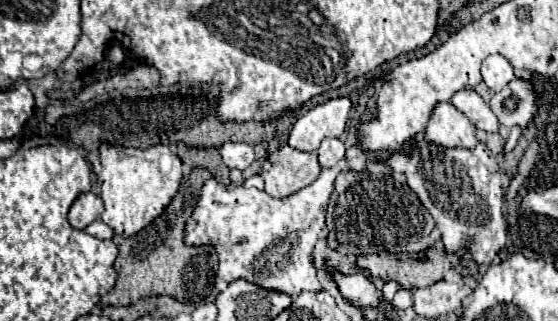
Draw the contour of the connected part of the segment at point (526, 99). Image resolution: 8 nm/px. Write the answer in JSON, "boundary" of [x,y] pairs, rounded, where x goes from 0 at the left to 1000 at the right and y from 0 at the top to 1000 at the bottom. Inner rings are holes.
{"boundary":[[[923,243],[916,249],[898,287],[887,287],[880,318],[876,318],[884,355],[891,361],[891,374],[909,393],[909,399],[919,399],[919,393],[930,393],[934,405],[941,405],[948,386],[955,386],[962,349],[966,349],[966,305],[962,305],[962,287],[959,287],[959,268],[955,255],[948,249],[934,249],[934,243]]]}

